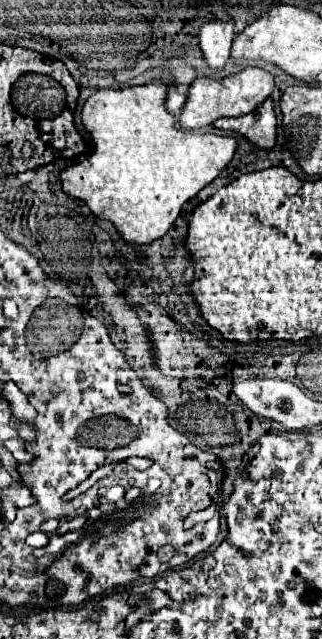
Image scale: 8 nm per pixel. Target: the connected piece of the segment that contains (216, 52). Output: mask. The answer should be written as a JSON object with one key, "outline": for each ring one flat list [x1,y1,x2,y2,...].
{"outline":[[210,20,200,28,200,48,204,52,206,62,212,68,222,68,230,58,230,48,234,40,234,20]]}

